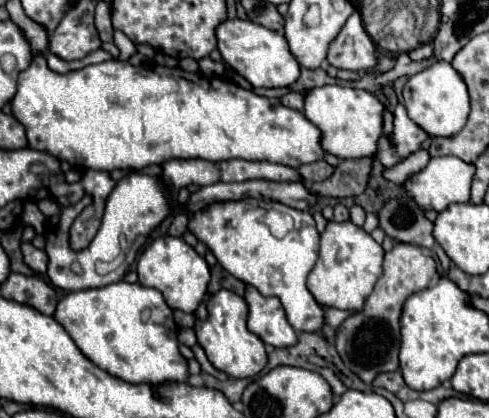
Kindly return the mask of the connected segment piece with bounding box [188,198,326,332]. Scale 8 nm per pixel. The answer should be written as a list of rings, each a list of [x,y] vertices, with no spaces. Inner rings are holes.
[[[244,198],[236,202],[212,204],[204,212],[190,218],[190,232],[202,240],[218,258],[224,270],[228,270],[238,280],[252,284],[264,296],[276,296],[288,316],[288,322],[298,332],[320,332],[326,326],[326,308],[316,302],[306,286],[306,278],[318,260],[318,232],[310,212],[302,212],[290,206],[274,206],[280,202],[264,202],[254,198]],[[266,208],[280,208],[294,218],[294,230],[282,240],[274,238],[266,224],[260,222]]]

